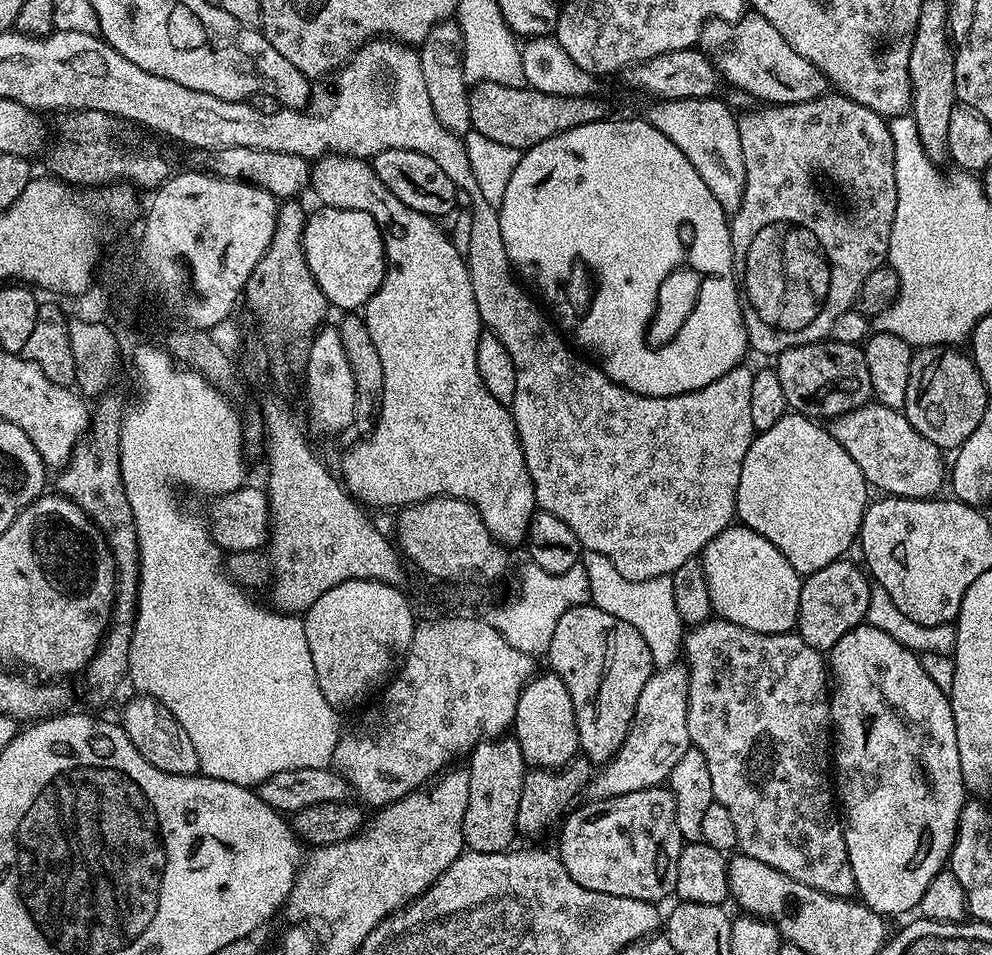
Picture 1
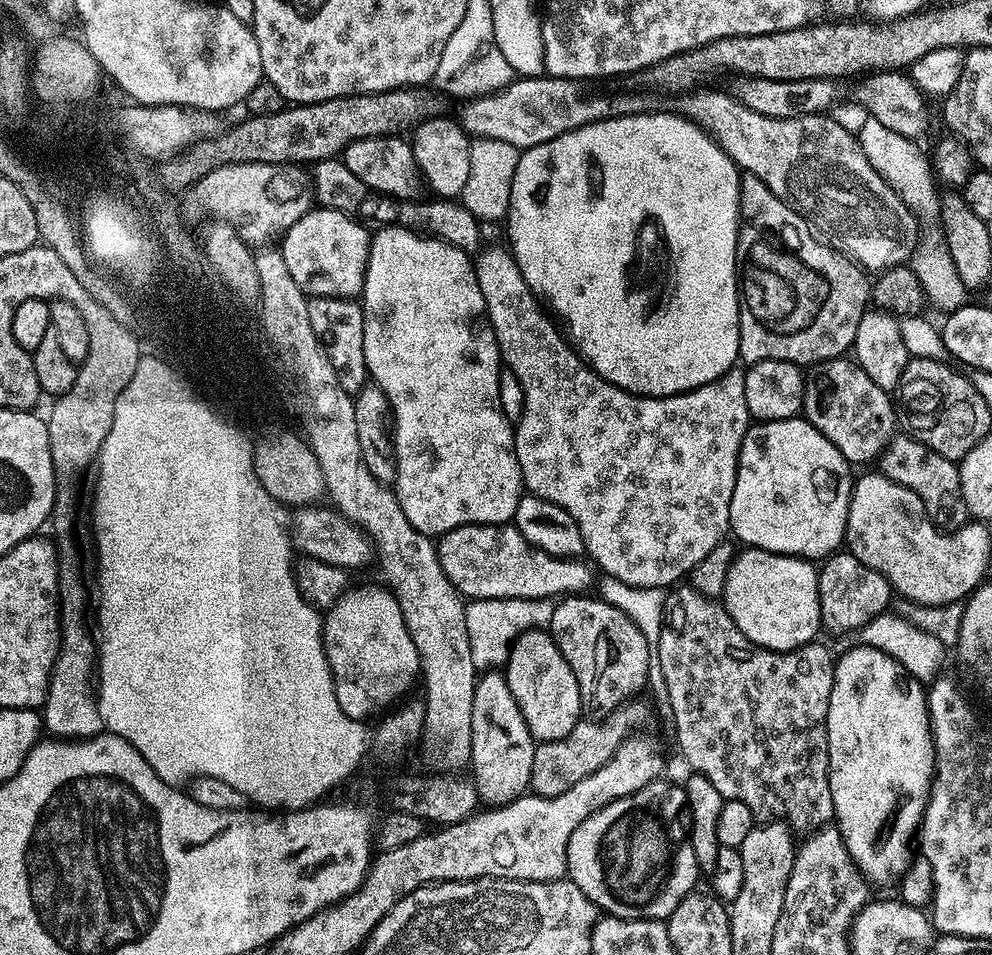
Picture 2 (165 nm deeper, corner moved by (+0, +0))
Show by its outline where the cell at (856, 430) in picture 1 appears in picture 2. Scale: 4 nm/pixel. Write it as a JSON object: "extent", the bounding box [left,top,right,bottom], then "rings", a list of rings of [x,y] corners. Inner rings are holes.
{"extent":[878,434,970,530],"rings":[[[896,434],[888,441],[878,457],[879,471],[886,478],[914,490],[929,520],[937,526],[955,530],[969,523],[970,515],[963,501],[957,461],[942,458],[930,446],[918,442],[911,434]],[[880,464],[880,465],[879,465]]]}

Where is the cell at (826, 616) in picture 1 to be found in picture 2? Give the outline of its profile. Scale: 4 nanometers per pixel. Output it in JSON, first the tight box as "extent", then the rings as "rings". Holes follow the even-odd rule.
{"extent":[818,550,894,636],"rings":[[[840,550],[819,565],[818,598],[823,631],[840,636],[843,632],[859,633],[871,620],[885,615],[893,603],[894,593],[878,570],[870,570],[870,566],[858,562],[851,552]]]}

